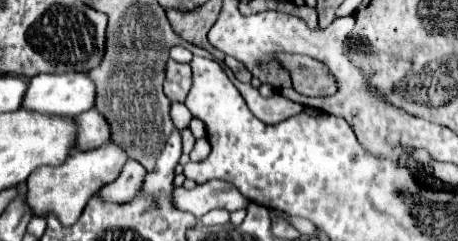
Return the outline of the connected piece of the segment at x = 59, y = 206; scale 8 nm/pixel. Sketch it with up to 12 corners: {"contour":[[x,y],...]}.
{"contour":[[115,143],[73,151],[25,181],[27,207],[73,225],[127,161]]}

